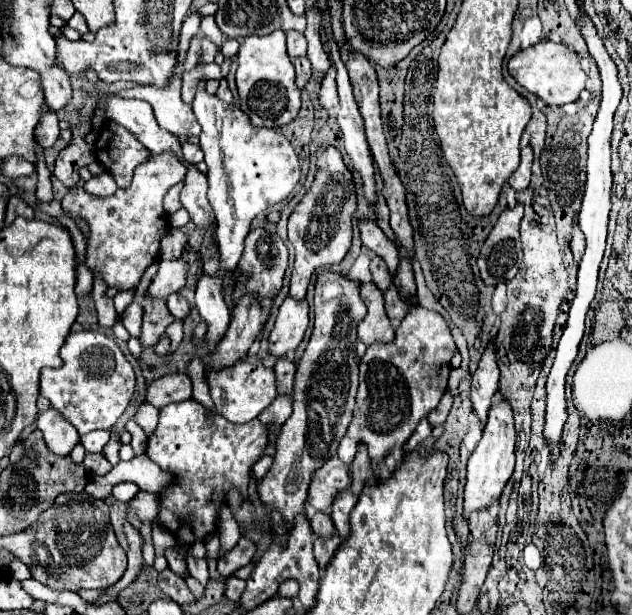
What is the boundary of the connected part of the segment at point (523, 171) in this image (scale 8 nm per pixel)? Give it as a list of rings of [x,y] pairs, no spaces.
[[[528,145],[528,147],[524,147],[524,149],[522,149],[520,167],[514,171],[514,175],[512,175],[512,177],[510,177],[510,181],[508,181],[512,189],[522,191],[522,189],[526,189],[526,187],[530,185],[530,175],[532,175],[530,167],[532,167],[532,147]]]

